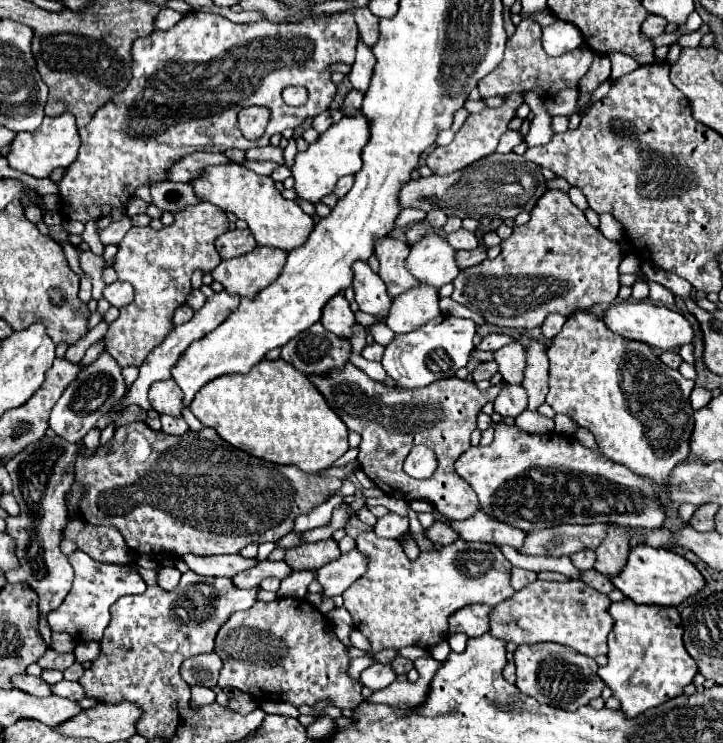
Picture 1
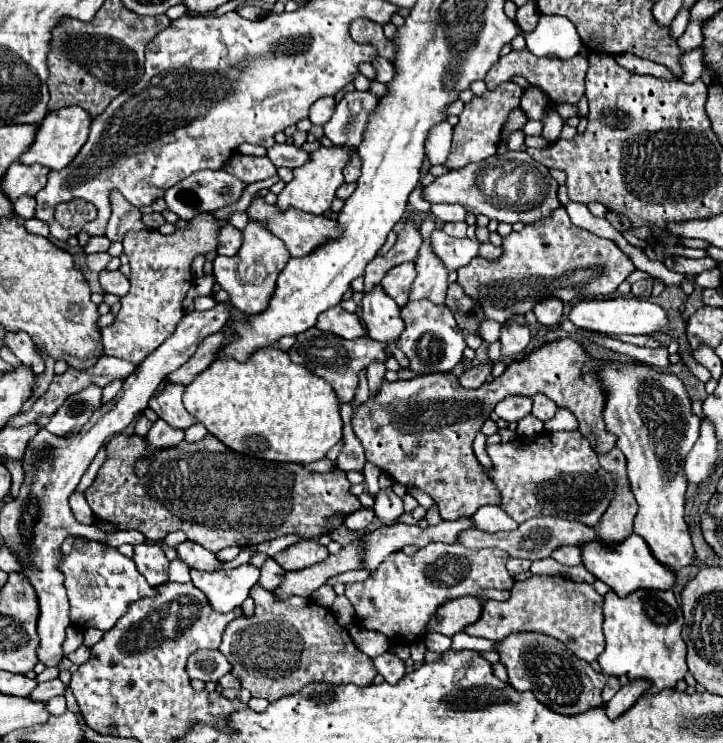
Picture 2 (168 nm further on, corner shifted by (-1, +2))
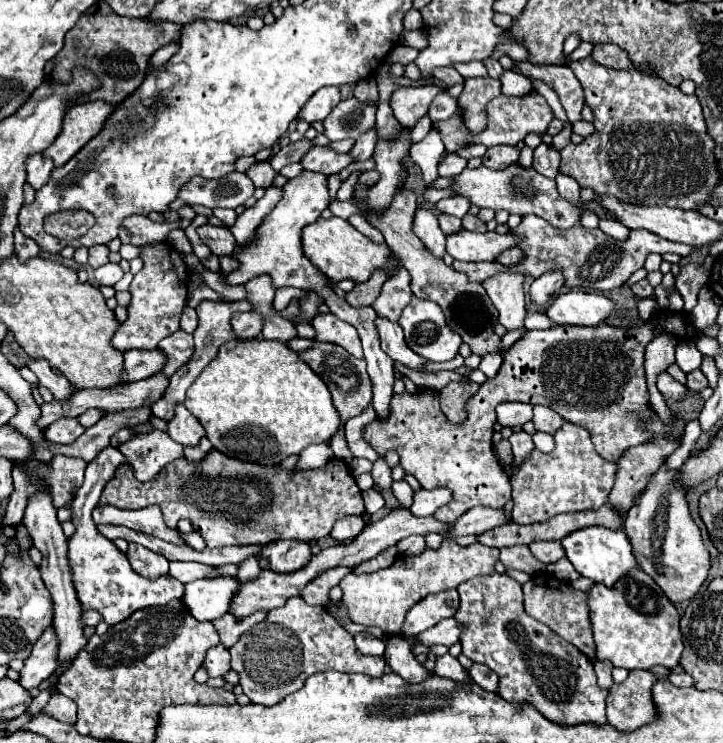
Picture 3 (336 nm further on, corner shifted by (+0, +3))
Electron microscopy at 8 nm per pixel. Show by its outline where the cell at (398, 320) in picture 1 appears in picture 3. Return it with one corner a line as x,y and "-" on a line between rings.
418,208
416,210
416,216
414,216
414,234
420,236
422,244
426,246
426,250
436,256
436,258
442,258
444,252
446,252
446,236
442,234
440,226
438,226
438,216
428,210
428,208

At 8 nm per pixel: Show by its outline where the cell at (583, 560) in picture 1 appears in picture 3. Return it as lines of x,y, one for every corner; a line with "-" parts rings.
548,540
548,542
534,542
530,544
530,550
532,554
544,562
544,564
552,564
552,562
558,562
560,558
566,556
566,552
562,552
562,544
558,540

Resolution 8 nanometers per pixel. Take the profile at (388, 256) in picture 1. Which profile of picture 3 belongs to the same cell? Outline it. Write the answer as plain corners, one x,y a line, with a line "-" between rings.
400,268
394,276
390,276
378,300
372,304
378,316
386,316
392,322
400,318
400,312
406,308
406,304
412,300
412,290
410,290
410,274
406,268

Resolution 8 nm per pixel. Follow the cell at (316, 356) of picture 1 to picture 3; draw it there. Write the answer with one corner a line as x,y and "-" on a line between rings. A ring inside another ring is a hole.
314,340
312,348
298,352
298,356
326,382
326,386
332,394
334,406
338,408
338,412
342,412
342,422
348,420
350,416
360,414
362,408
370,402
372,388
370,388
370,378
366,376
366,360
364,358
354,358
342,346
336,346
330,342
318,342
318,340
-
344,412
354,412
354,414
344,414

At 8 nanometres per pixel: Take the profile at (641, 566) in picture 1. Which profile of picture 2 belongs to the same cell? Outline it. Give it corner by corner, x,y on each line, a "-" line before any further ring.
629,535
625,541
615,543
609,549
605,549
605,541
593,539
581,545
581,553
583,567
593,577
607,583
619,597
627,597
627,593
633,593
637,589
671,589
675,583
675,575
665,565
659,565
655,561
651,549
647,549
647,543
639,535

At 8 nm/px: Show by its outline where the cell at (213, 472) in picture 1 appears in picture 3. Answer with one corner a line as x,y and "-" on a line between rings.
216,448
210,450
204,460
198,464
190,462
186,456
170,462
162,468
162,472
150,482
138,482
132,476
130,464
120,464
114,472
114,478
104,486
98,504
112,504
124,510
140,510
150,504
158,504
164,522
170,528
176,528
178,520
186,518
192,522
192,528
200,532
208,548
222,548
230,544
246,546
246,544
270,544
276,540
320,540
330,534
336,520
348,514
364,514
362,492
356,486
356,480
348,474
346,462
334,458
322,468
316,470
284,470
280,466
262,466
254,462
244,462
238,458
230,458

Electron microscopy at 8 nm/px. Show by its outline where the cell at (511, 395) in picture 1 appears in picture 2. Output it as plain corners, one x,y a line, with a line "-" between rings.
521,395
507,397
501,403
497,403
495,413
507,423
521,421
525,415
531,413
531,397
521,397

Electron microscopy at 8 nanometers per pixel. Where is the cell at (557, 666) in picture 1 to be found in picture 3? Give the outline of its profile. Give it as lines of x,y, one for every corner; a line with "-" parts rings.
492,574
458,586
460,610
456,620
466,624
460,636
462,654
490,666
500,676
498,694
508,702
530,702
548,720
558,724
606,724
608,692
596,684
592,662
546,624
530,618
522,606
522,586
506,576

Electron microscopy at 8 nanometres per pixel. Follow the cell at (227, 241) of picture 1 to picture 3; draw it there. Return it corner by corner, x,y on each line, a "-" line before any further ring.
204,224
198,228
198,236
200,240
216,254
216,256
226,256
232,254
236,248
236,240
232,236
232,232
226,226
212,226
212,224

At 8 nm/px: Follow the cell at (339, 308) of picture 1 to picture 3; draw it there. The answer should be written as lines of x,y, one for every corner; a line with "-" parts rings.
318,314
312,320
312,326
316,330
316,340
340,344
352,356
356,356
356,358
362,356
360,336
358,336
358,332
352,324
346,324
346,322
338,320
338,316
334,316
334,314

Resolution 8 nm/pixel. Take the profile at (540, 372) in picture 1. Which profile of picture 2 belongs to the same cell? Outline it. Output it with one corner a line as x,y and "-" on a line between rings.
535,395
535,397
533,397
533,411
531,411
531,413
533,413
537,419
549,421
549,419
555,417
557,409
559,409
559,407
557,407
551,399
547,399
547,397
543,397
543,395

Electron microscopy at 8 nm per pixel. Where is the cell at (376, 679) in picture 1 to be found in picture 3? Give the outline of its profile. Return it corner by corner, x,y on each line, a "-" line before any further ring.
392,636
388,640
384,660
392,668
394,674
398,674
400,678
404,678
410,684
418,684
430,676
430,672
422,664
416,662
412,648
408,646
406,638
402,636

